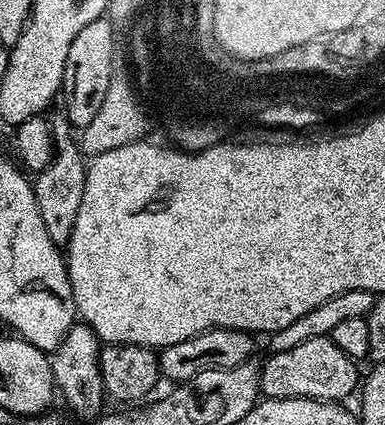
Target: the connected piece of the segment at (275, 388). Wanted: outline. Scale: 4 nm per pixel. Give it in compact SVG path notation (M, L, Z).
M313 337L313 341L301 341L301 345L293 345L293 349L285 349L284 351L276 351L268 354L267 360L262 360L261 370L259 372L259 389L266 398L269 399L321 399L324 401L347 401L347 399L356 394L357 388L361 383L360 364L356 360L351 359L345 353L341 353L341 349L337 349L337 345L333 345L333 341L329 337Z

